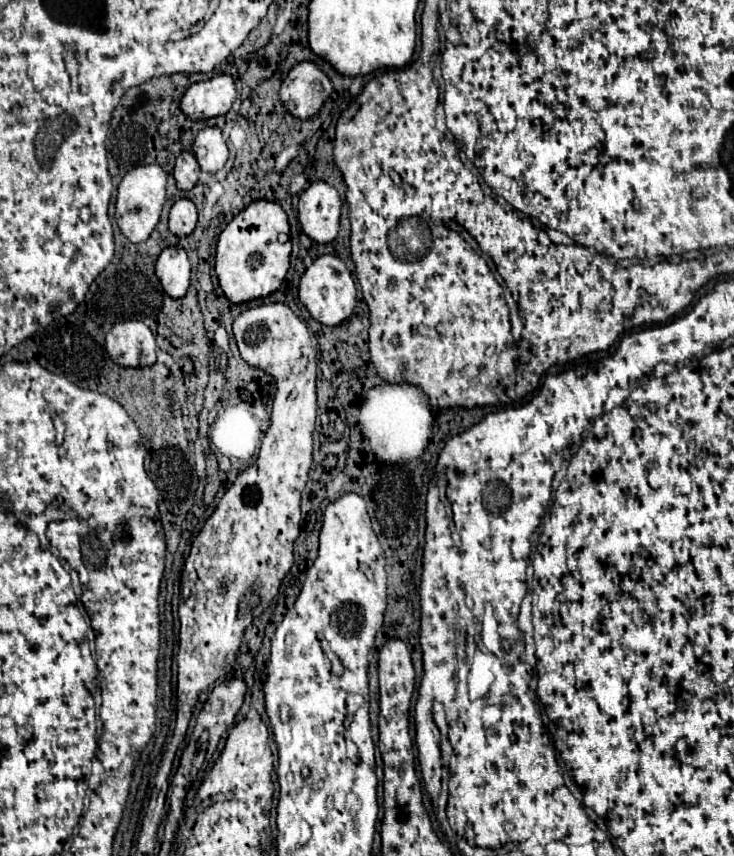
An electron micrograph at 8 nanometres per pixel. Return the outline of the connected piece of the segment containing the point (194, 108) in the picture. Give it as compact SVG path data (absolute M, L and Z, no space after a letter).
M213 75L207 81L193 83L185 91L181 99L181 109L193 121L219 117L231 109L235 95L237 91L231 75Z

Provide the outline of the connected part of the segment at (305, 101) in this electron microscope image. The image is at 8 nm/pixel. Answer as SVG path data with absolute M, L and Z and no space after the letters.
M301 61L281 83L281 101L291 115L309 119L319 113L331 91L331 79L313 61Z

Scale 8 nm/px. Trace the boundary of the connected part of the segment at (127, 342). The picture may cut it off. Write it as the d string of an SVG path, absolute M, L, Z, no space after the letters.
M141 321L115 323L107 333L105 349L123 367L147 367L155 363L155 337Z

